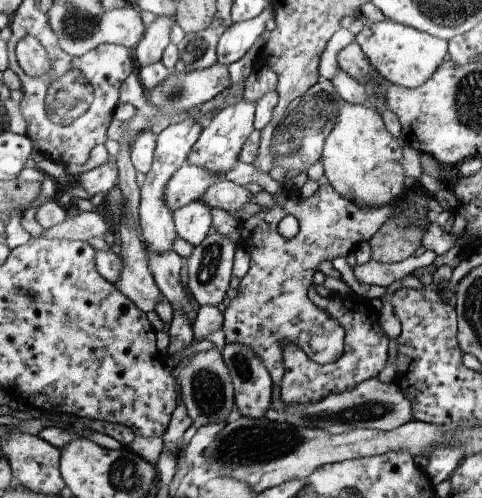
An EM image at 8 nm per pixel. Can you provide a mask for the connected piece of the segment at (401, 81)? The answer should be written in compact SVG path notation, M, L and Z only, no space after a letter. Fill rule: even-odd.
M389 19L376 22L372 26L364 26L355 38L363 55L376 72L391 85L408 89L423 87L432 79L432 76L439 71L439 67L443 65L449 44L431 33Z

